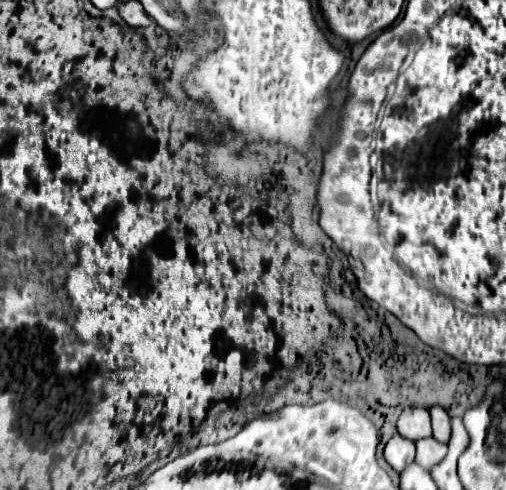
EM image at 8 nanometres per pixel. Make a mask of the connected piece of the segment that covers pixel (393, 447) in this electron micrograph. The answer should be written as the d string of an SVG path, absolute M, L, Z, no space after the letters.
M394 435L386 443L384 459L388 461L388 465L396 473L402 473L414 461L414 443L408 441L408 439L404 439L404 437L400 437L400 435Z

